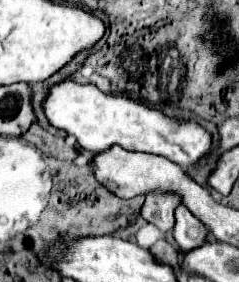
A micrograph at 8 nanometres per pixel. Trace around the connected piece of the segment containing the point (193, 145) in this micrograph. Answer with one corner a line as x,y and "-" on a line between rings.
65,80
53,86
49,98
45,100
45,114
55,128
73,134
77,142
93,154
105,152
115,144
129,152
149,152
165,156
181,168
189,168
197,166
207,154
211,154
213,148
213,136
201,124
167,116
129,96
103,94
93,84
81,86
73,80

